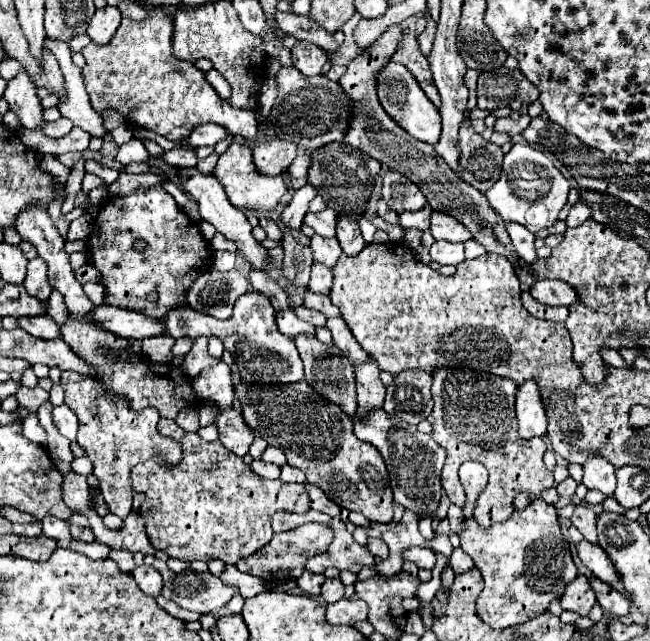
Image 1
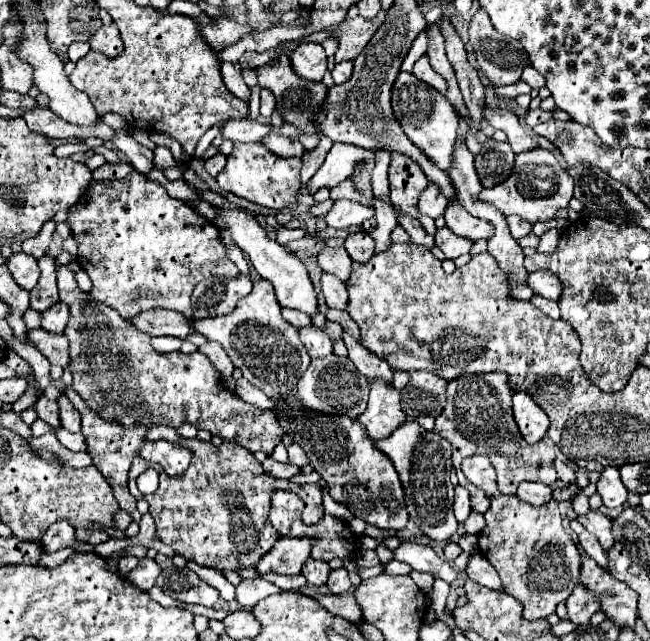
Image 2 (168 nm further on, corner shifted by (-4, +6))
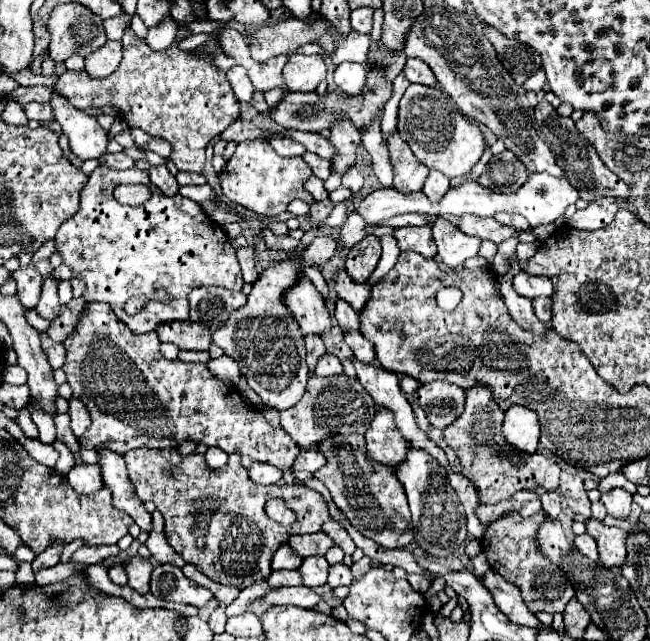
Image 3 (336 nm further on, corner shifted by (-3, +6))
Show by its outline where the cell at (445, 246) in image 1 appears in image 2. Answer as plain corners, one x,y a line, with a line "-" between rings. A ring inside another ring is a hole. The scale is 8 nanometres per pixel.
441,227
435,233
435,245
445,253
447,259
457,259
457,257
469,253
473,241
463,239
463,237
457,237
447,227

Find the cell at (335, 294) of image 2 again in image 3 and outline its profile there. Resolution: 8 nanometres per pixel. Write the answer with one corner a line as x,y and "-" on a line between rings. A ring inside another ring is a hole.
340,299
336,303
336,321
344,331
350,331
350,329
358,331
360,329
358,313
350,305
344,305
344,301
340,301

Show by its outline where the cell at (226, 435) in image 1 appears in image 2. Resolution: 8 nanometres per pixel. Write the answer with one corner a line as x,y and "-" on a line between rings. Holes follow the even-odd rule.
57,263
57,287
59,301
71,311
63,335
69,339
73,389
77,389
91,409
123,425
143,423
149,427
165,423
179,427
183,421
189,421
199,429
235,441
253,453
265,451
271,455
273,447
283,437
275,413
257,409
245,403
239,395
221,389
219,371
203,353
157,353
149,345
151,337
147,333
133,329
133,325
129,325
115,309
81,291
75,273
61,263

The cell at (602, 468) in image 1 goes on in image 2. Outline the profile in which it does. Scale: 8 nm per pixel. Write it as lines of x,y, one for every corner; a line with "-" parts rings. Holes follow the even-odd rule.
607,465
601,471
601,477
597,481
597,493
603,497
603,505
609,509
623,507
627,501
627,489
619,479
619,469
613,465

